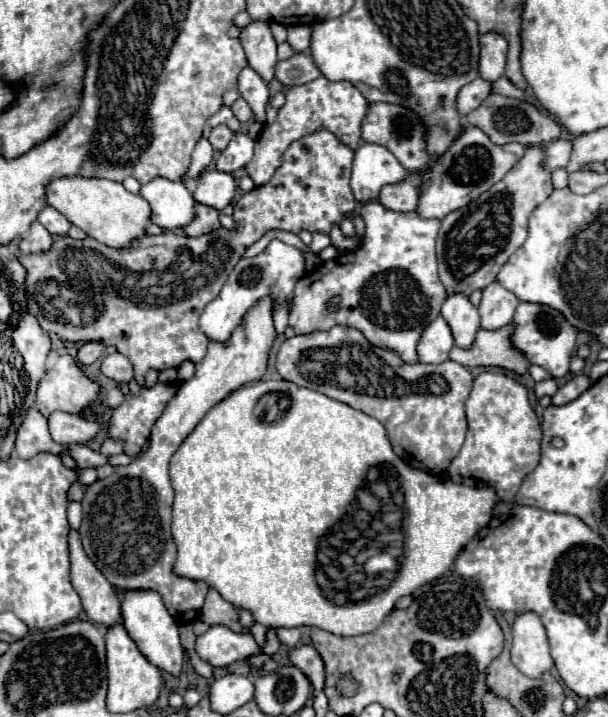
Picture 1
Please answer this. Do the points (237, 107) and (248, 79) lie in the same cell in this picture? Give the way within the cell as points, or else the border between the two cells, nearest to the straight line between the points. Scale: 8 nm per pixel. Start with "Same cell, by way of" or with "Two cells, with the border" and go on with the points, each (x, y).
Two cells, with the border (241, 97), (252, 108), (255, 114), (254, 120)

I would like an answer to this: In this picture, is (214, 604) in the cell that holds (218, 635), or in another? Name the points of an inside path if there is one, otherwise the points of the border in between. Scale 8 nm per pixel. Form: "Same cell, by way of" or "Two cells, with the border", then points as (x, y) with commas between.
Two cells, with the border (210, 626), (222, 625), (237, 633), (243, 632)

